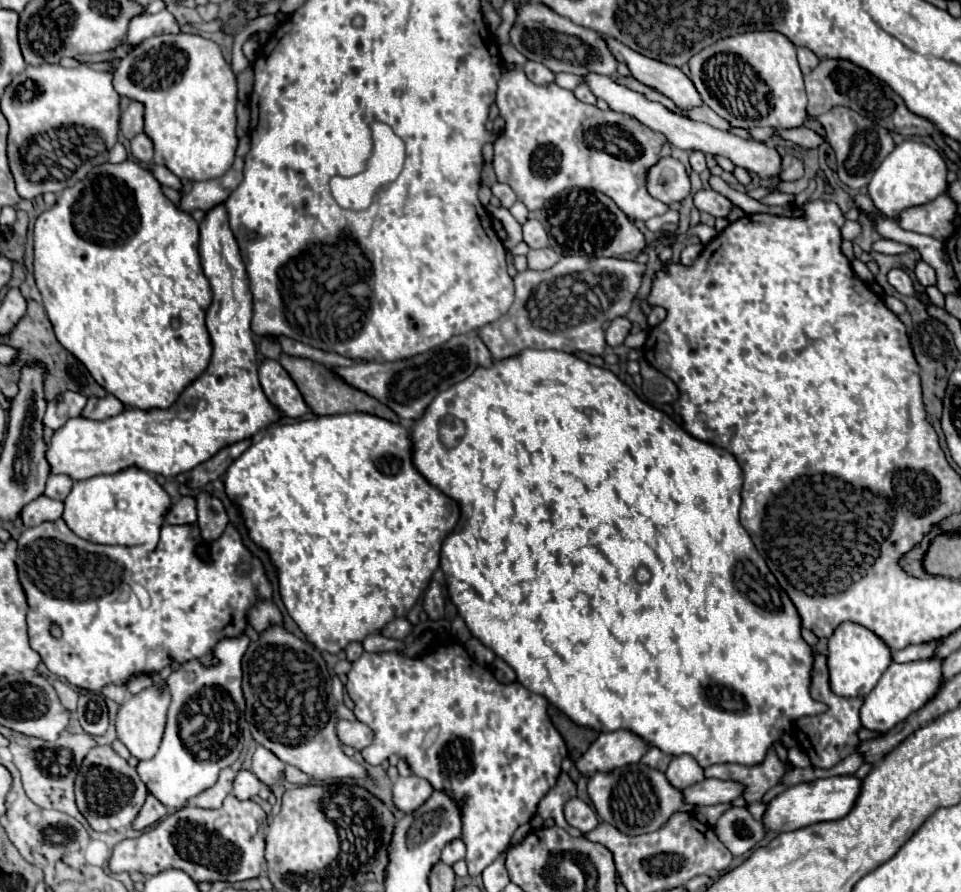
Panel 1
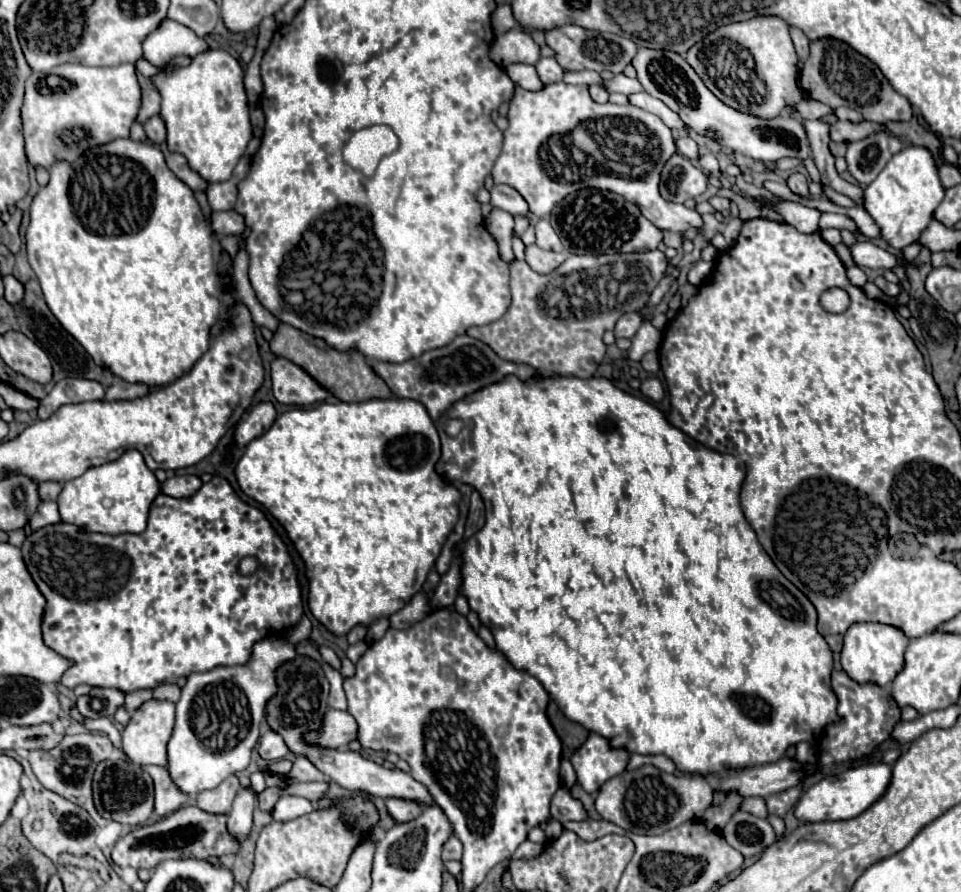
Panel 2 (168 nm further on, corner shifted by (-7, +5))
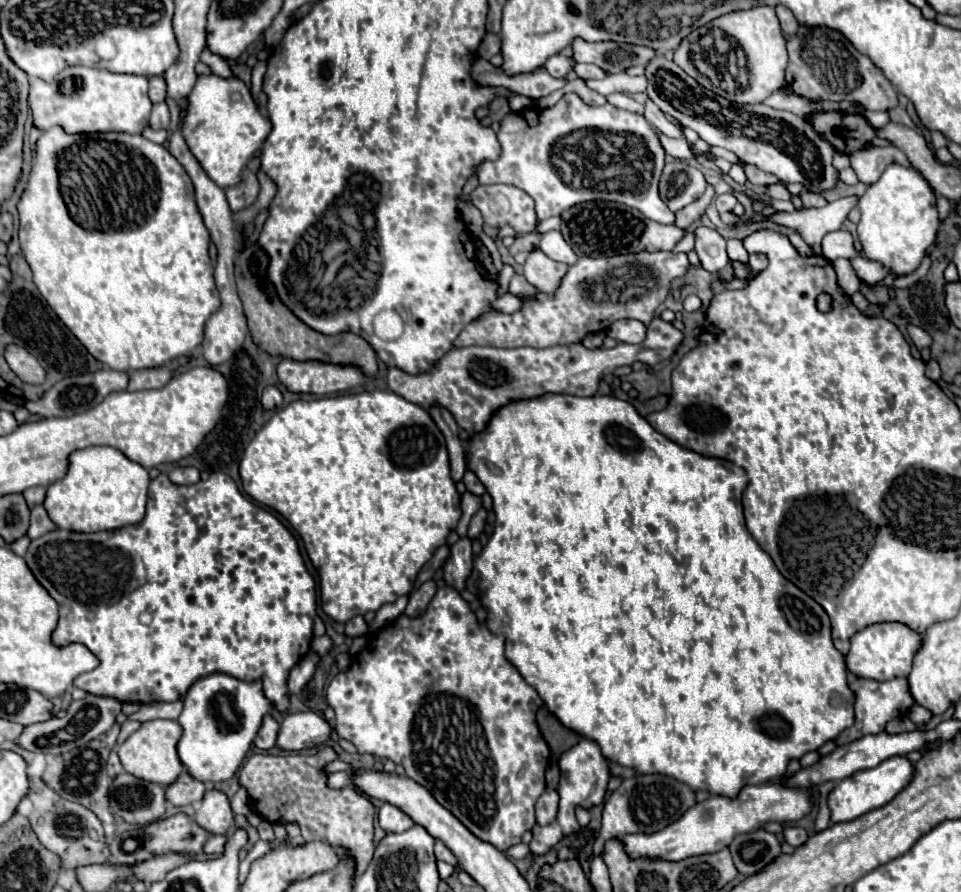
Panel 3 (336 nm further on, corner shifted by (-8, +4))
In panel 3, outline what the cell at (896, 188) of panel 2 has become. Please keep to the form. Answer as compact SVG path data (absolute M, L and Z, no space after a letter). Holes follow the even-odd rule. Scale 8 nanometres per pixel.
M890 164L880 180L868 186L864 196L860 196L858 206L862 212L858 222L858 238L864 254L870 260L882 262L898 276L912 274L920 266L926 248L936 240L940 226L936 194L928 180L912 166Z

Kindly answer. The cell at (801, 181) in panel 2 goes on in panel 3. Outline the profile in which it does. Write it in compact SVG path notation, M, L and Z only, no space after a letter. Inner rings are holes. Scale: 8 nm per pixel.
M802 190L802 192L800 192L800 198L802 198L802 204L804 204L806 208L822 208L822 206L828 204L820 194L810 192L810 190Z

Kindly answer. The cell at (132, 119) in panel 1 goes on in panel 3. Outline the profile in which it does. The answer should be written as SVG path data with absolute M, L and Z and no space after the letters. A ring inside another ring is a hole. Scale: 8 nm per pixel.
M150 78L150 92L148 92L152 104L166 100L166 82L162 78Z

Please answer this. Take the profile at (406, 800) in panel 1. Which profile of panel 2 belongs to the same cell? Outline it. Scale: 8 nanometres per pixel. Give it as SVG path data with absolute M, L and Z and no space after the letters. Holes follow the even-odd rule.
M385 799L385 807L389 815L395 819L395 823L409 823L421 815L421 805L415 801L405 801L405 799Z

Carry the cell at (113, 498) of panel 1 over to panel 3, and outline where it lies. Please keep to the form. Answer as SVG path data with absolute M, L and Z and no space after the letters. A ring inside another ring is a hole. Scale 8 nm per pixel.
M110 446L84 448L70 456L70 472L64 476L64 480L48 486L44 508L58 528L74 532L118 530L142 522L148 486L148 470L126 458L120 450Z

